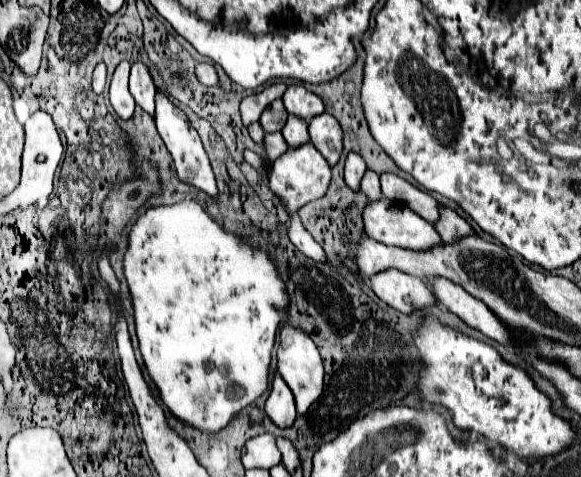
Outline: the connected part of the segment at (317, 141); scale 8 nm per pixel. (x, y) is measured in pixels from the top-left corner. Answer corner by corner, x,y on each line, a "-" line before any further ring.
329,113
317,115
309,123
309,135
311,143
333,167
333,163
337,163
343,153
343,129
339,127
339,121

